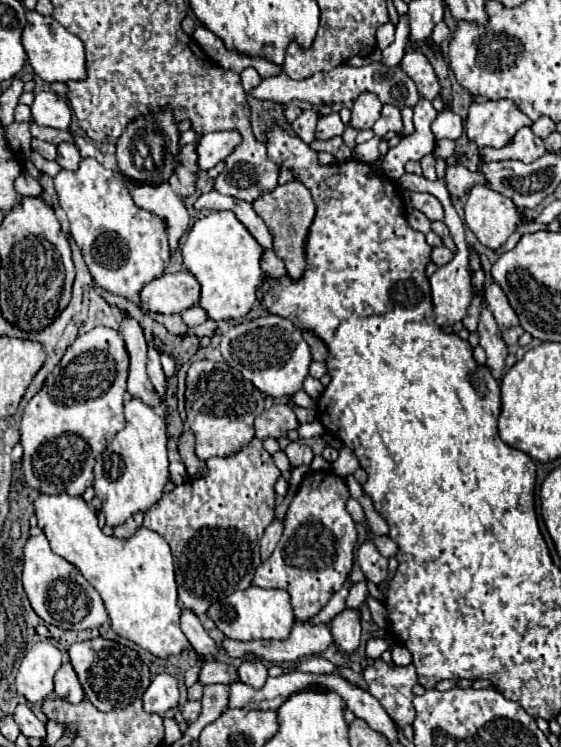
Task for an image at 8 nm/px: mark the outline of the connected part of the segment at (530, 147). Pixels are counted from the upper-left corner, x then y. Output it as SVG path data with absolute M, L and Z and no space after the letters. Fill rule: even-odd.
M522 127L514 139L504 145L502 149L494 149L494 147L482 147L480 149L480 161L506 161L506 159L518 159L524 163L532 163L538 157L544 155L544 141L540 137L536 137L530 127Z

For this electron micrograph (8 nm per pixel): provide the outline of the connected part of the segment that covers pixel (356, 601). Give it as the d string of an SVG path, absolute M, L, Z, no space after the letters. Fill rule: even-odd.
M364 581L352 585L352 589L350 589L348 597L346 597L346 607L350 607L350 609L360 607L360 603L366 599L366 593L368 593L368 589L366 589L366 583Z

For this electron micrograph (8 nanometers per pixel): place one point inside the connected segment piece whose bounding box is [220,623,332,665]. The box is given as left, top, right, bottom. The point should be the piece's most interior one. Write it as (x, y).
(304, 640)

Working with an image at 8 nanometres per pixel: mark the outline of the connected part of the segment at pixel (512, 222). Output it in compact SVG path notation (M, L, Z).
M476 185L466 201L466 225L484 247L498 249L520 223L514 203L486 185Z

